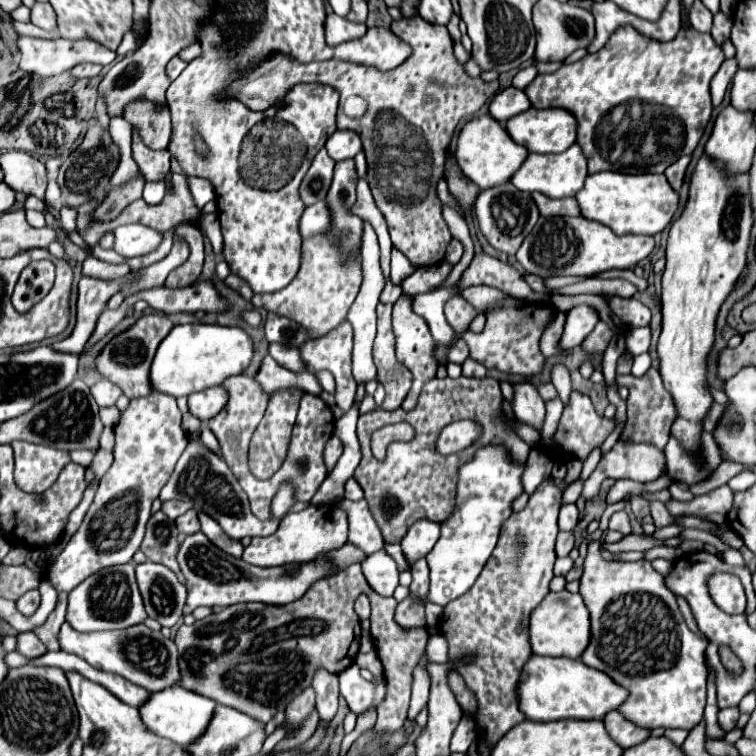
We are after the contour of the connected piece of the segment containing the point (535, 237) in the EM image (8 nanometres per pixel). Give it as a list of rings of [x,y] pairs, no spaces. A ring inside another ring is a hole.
[[[582,216],[540,218],[516,252],[518,262],[528,274],[536,276],[594,276],[612,268],[632,268],[654,250],[652,236],[616,236],[608,226]]]

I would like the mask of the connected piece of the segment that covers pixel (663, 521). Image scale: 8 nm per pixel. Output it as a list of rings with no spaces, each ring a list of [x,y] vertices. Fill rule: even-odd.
[[[650,502],[650,506],[652,506],[652,518],[654,518],[656,528],[664,528],[664,526],[674,524],[674,518],[670,520],[670,512],[662,502]]]

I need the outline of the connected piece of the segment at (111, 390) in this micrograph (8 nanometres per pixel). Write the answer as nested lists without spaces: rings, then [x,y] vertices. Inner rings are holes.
[[[106,378],[98,380],[90,390],[92,390],[92,396],[94,396],[94,400],[98,402],[98,406],[114,406],[114,402],[118,400],[118,396],[122,394],[120,388],[116,388],[116,386],[114,386],[110,380],[106,380]]]

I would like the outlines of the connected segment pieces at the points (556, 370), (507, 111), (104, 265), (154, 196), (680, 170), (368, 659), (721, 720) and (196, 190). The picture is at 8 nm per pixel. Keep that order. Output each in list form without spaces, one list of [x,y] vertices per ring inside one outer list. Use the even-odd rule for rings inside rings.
[[[557,363],[550,368],[551,382],[558,391],[559,397],[563,404],[569,401],[569,394],[571,393],[571,379],[570,373],[564,364]]]
[[[514,86],[500,90],[492,102],[490,102],[490,116],[496,118],[498,122],[506,122],[508,118],[524,112],[530,108],[530,100],[524,94],[524,90],[518,90]]]
[[[88,256],[84,260],[82,272],[84,272],[84,276],[92,276],[92,278],[116,280],[116,278],[128,274],[130,272],[130,266],[128,264],[108,264],[108,262],[102,262],[102,260],[94,258],[94,256]]]
[[[146,184],[142,198],[148,204],[160,204],[164,198],[164,184]]]
[[[682,156],[682,158],[678,158],[672,166],[668,166],[666,168],[666,178],[668,178],[668,182],[670,182],[670,186],[678,192],[680,190],[680,186],[682,186],[682,178],[684,178],[684,172],[686,172],[686,166],[690,164],[690,156]]]
[[[360,652],[356,656],[356,664],[360,668],[368,668],[374,676],[382,676],[382,664],[380,664],[380,660],[378,660],[378,656],[374,652],[370,652],[370,654],[362,654]]]
[[[737,707],[725,708],[718,712],[718,723],[725,732],[733,730],[740,716],[740,711]]]
[[[188,178],[188,186],[192,188],[192,196],[196,200],[196,206],[204,206],[206,202],[214,200],[216,194],[212,192],[212,184],[208,184],[208,180],[196,180],[196,178]]]

